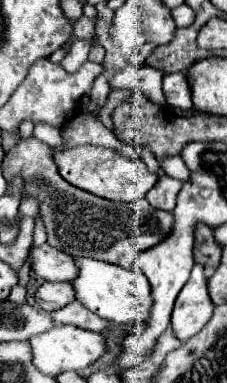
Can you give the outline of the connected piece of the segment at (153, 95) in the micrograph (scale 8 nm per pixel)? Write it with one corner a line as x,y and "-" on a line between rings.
128,64
124,70
114,74
108,84
112,90
138,90
148,100
160,104
160,108
168,108
162,94
162,76
164,72
158,72
158,68
136,68

